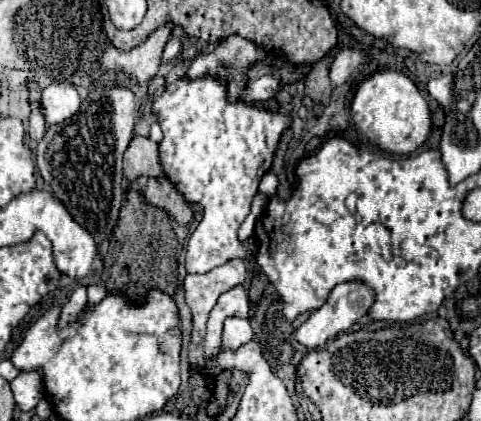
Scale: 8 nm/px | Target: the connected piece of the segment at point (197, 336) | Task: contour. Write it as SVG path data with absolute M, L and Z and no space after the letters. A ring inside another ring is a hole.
M230 259L228 263L202 273L202 275L186 275L184 279L184 297L186 303L190 307L192 313L192 335L190 335L190 347L188 347L188 367L192 371L202 373L204 369L204 337L206 337L206 321L208 321L208 313L212 311L212 307L216 305L218 297L226 291L230 291L236 285L242 285L246 279L246 265L242 259Z

